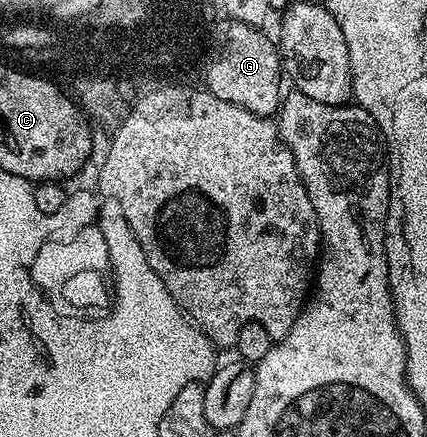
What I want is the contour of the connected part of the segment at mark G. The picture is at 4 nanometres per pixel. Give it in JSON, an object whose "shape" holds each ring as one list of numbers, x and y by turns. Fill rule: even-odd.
{"shape":[[230,20,226,22,223,28,218,28,214,32,214,37,209,37,208,54,210,52,210,61,206,64,206,82,204,88,216,98,220,98,229,104,240,106,257,116,267,118,273,117,281,109,284,87,284,69,282,67,282,57,279,53,277,43,270,40,262,33,261,27,253,24,245,24,239,20]]}

